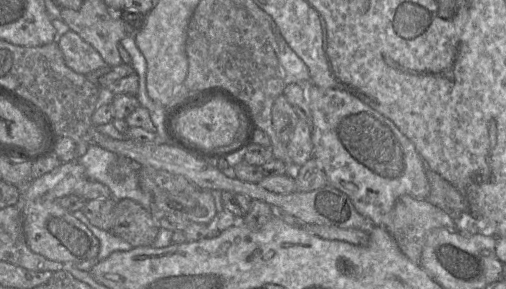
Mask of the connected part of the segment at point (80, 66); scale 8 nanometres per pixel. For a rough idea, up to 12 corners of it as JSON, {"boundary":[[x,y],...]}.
{"boundary":[[72,30],[56,41],[66,65],[87,75],[108,66]]}

